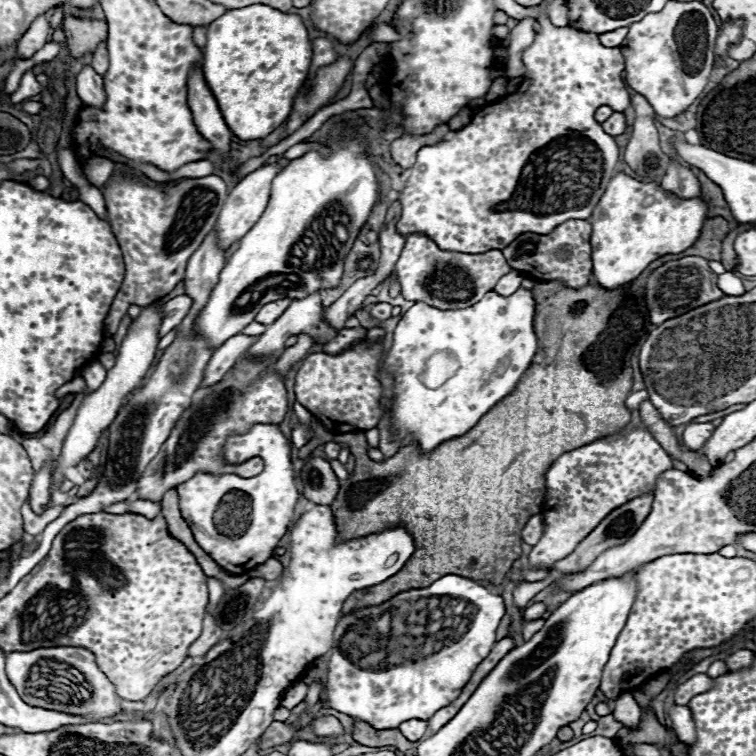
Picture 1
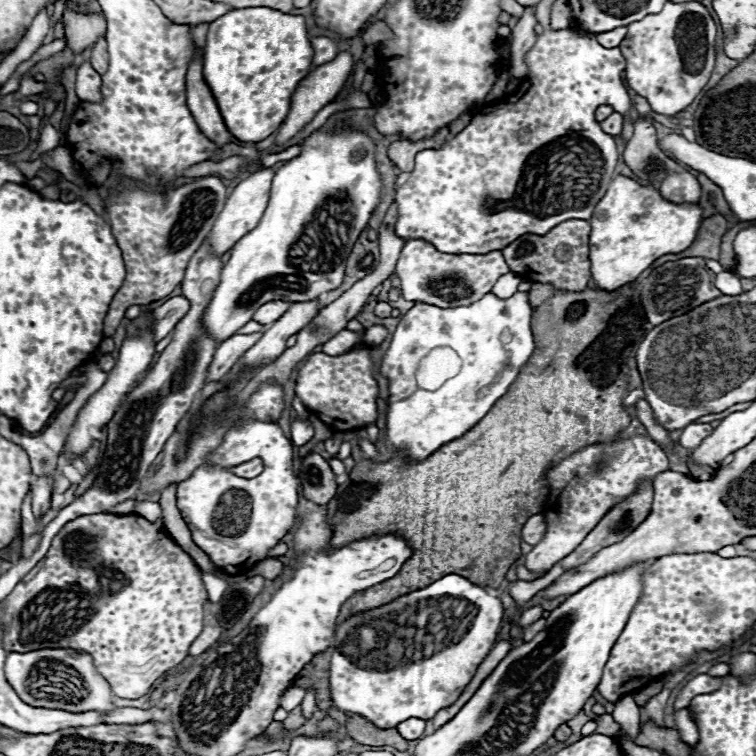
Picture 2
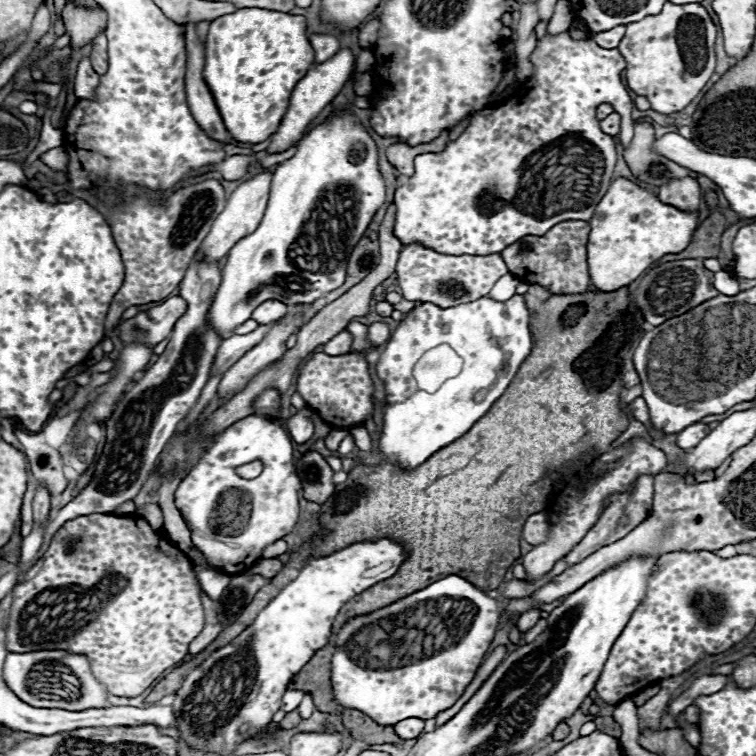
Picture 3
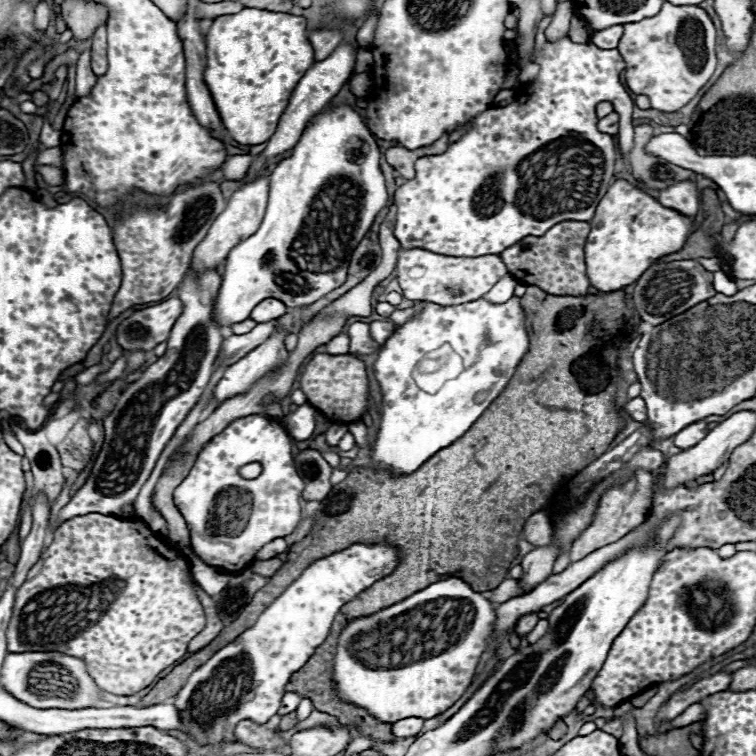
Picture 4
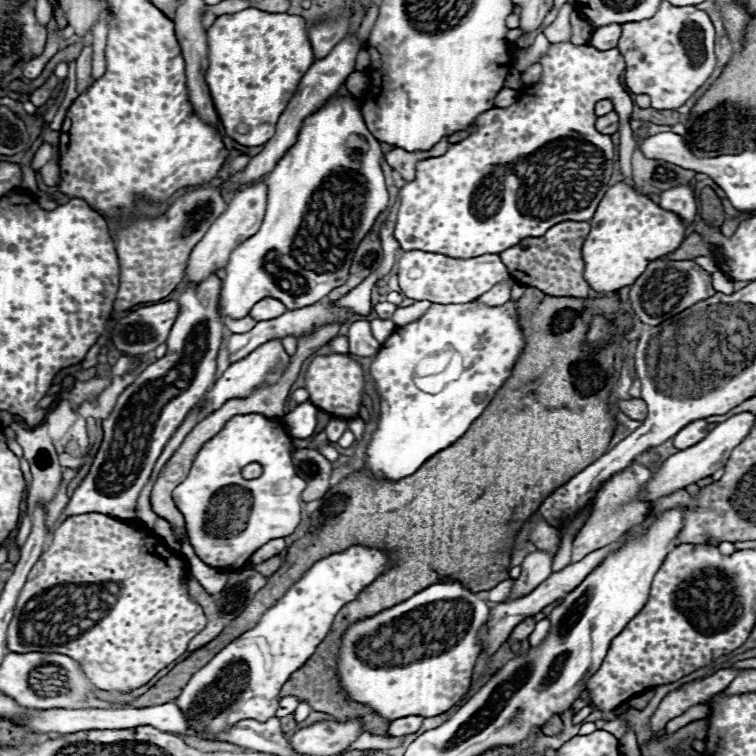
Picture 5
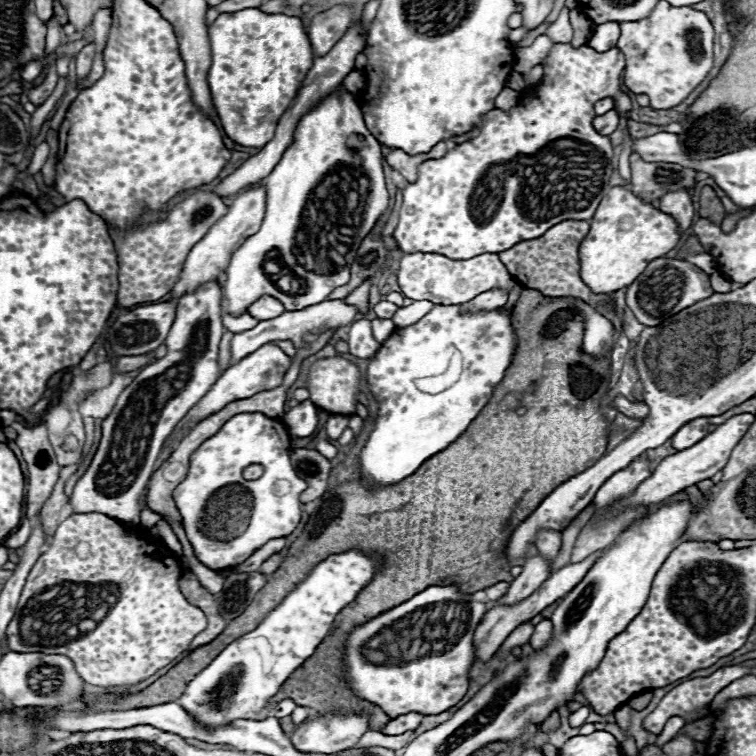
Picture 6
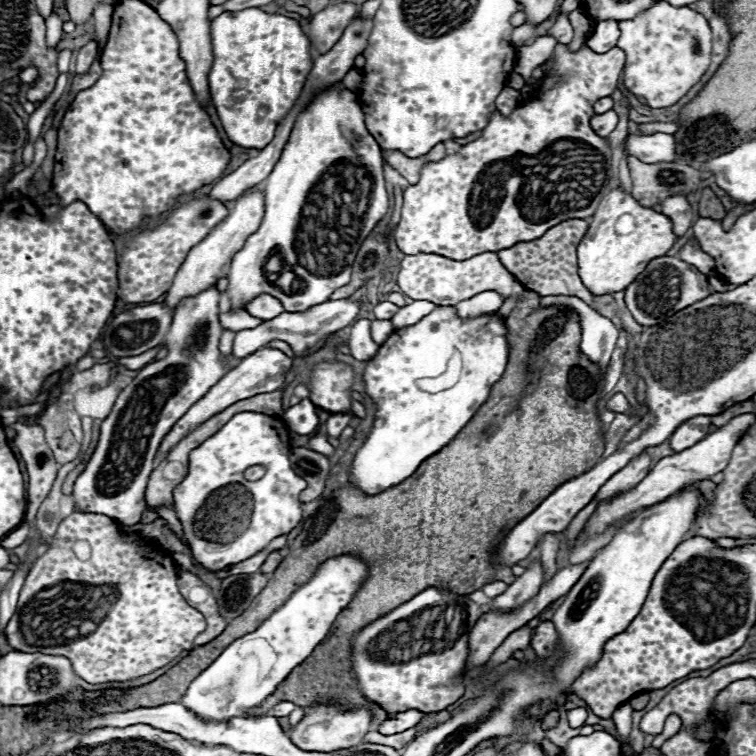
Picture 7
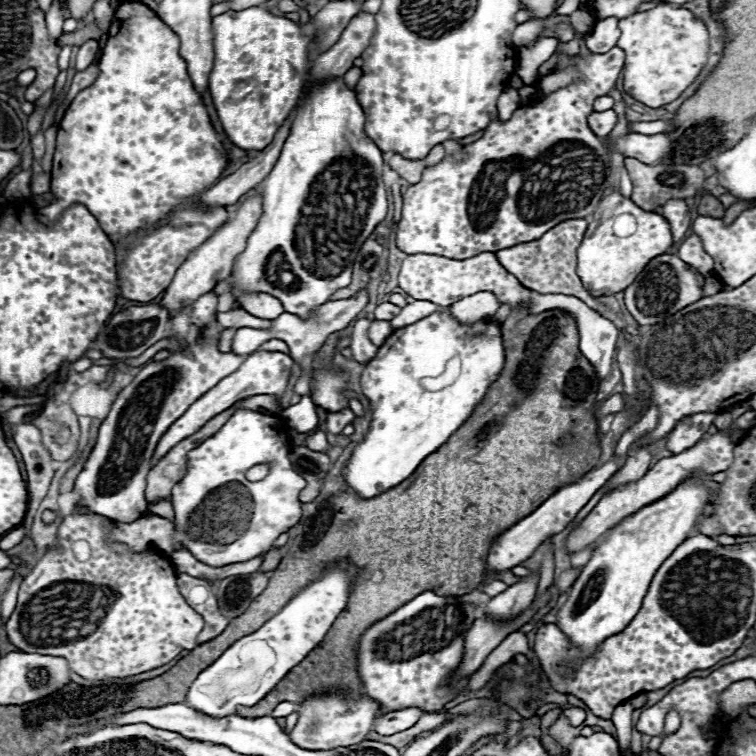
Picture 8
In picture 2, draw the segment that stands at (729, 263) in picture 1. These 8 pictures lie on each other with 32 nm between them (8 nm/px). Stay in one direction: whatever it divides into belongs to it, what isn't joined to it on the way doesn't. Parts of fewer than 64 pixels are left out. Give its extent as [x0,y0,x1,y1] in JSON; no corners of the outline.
[720,222,750,270]

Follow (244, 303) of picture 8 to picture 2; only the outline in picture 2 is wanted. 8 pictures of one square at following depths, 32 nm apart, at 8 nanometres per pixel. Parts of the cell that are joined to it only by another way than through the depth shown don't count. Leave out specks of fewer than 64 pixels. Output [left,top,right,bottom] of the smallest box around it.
[252,300,290,324]

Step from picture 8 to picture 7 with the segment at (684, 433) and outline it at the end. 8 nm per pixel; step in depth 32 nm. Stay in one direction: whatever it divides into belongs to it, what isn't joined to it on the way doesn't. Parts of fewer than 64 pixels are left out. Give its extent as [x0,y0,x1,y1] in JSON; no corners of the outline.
[668,416,712,452]

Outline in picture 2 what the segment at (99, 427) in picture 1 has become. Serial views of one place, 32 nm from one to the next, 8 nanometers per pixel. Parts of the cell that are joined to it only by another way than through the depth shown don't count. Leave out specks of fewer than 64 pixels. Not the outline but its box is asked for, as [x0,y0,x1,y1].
[66,330,154,458]

